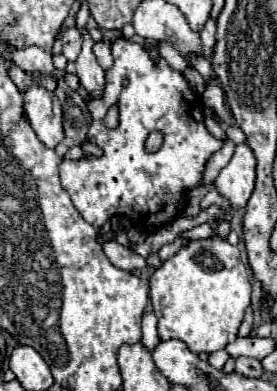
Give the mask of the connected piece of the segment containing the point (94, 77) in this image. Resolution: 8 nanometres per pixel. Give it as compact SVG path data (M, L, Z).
M86 27L80 29L82 31L82 51L76 59L76 75L80 79L80 85L88 91L88 95L92 97L100 97L102 89L104 89L104 69L98 65L94 53L92 53L92 37L88 35Z

